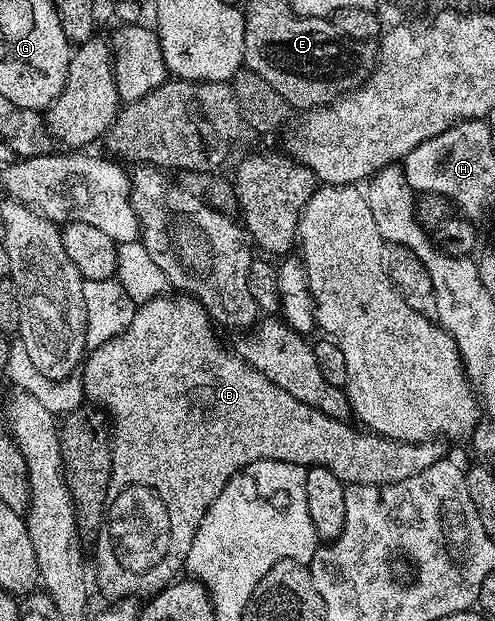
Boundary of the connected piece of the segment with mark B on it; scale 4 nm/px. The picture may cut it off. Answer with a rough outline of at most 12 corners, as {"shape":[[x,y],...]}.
{"shape":[[193,296],[84,359],[111,423],[105,600],[185,570],[252,462],[407,480],[395,442],[295,400]]}

